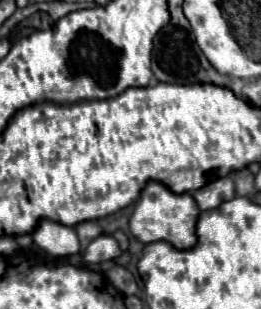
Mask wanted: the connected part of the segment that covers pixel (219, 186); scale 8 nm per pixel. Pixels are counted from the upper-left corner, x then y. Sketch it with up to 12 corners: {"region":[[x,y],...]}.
{"region":[[217,177],[193,193],[201,211],[235,197],[231,177]]}

